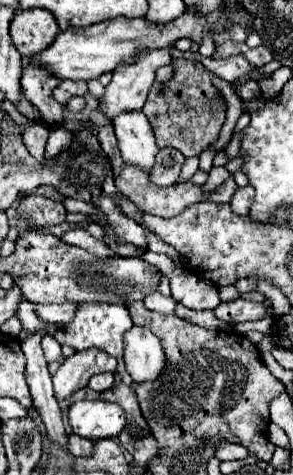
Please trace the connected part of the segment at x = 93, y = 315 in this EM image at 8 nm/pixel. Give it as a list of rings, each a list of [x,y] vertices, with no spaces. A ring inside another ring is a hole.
[[[80,304],[76,318],[70,324],[50,324],[46,332],[54,336],[60,344],[74,346],[76,350],[86,350],[86,348],[100,348],[108,354],[112,354],[116,360],[122,358],[124,354],[124,342],[122,336],[132,328],[132,320],[128,314],[126,306],[116,306],[116,304]]]

